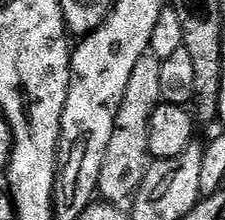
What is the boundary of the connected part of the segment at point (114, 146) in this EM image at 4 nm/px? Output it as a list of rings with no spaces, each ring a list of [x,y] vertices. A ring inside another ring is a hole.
[[[147,56],[140,60],[140,64],[136,64],[136,69],[132,72],[132,80],[128,80],[128,92],[124,92],[124,100],[116,116],[112,140],[108,140],[108,152],[104,152],[98,194],[105,201],[122,204],[125,203],[125,198],[126,201],[133,199],[138,193],[138,186],[144,180],[146,169],[152,164],[148,148],[148,120],[152,120],[152,112],[161,102],[160,61],[153,56]]]

